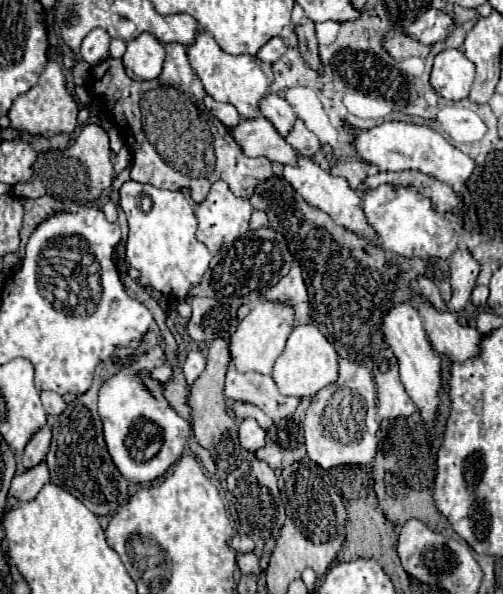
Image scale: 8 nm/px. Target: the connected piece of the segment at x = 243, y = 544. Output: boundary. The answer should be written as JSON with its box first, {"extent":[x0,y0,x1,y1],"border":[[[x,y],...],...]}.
{"extent":[231,535,255,553],"border":[[[235,535],[235,537],[231,539],[231,547],[233,547],[235,551],[249,553],[249,551],[255,549],[255,543],[253,543],[253,539],[249,539],[247,535]]]}

